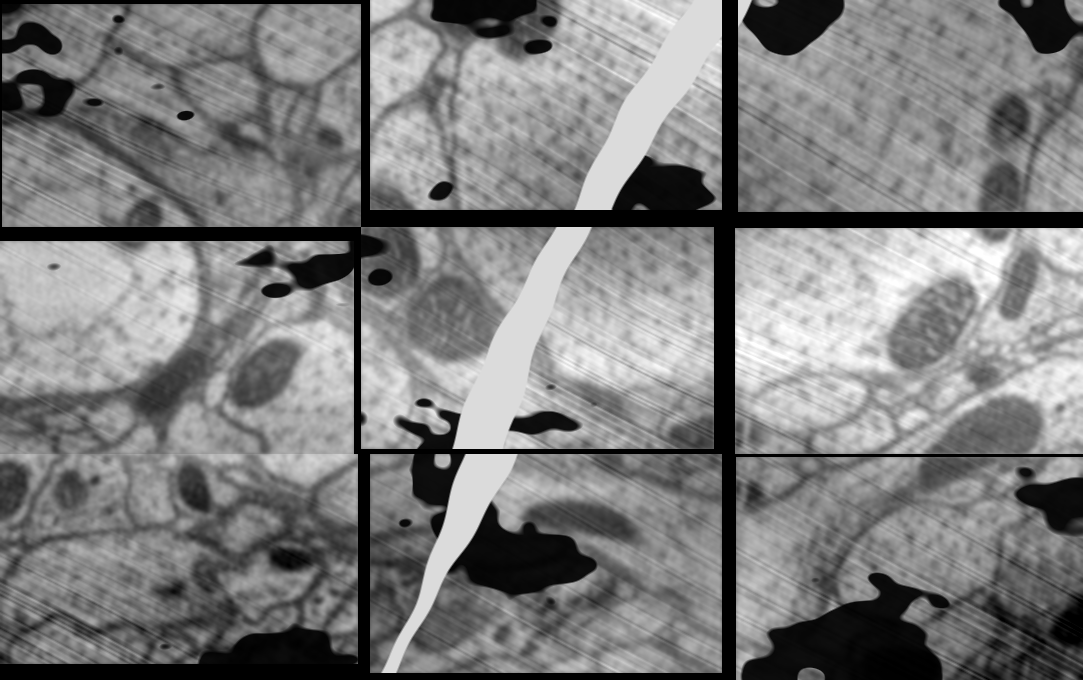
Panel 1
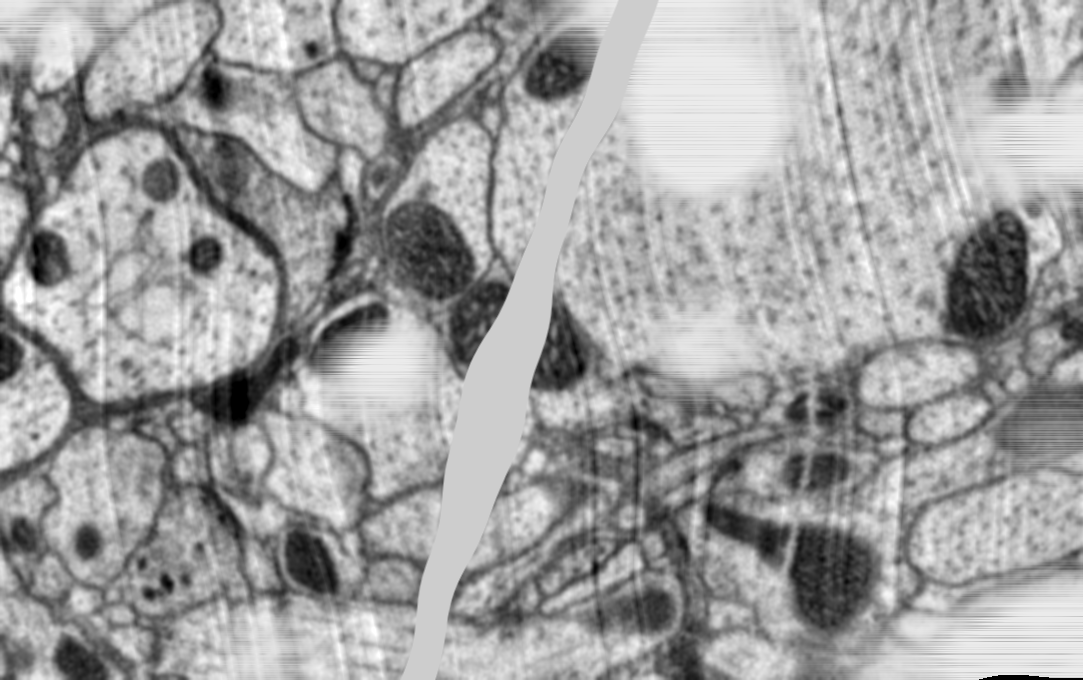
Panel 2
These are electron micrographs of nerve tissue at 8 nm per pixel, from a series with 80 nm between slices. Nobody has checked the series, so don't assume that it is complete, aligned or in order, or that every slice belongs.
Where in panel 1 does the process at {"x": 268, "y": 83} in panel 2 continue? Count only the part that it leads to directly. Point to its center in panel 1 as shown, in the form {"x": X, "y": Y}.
{"x": 124, "y": 87}

